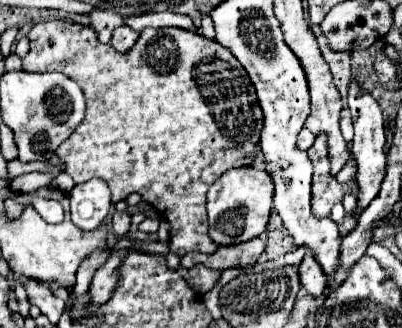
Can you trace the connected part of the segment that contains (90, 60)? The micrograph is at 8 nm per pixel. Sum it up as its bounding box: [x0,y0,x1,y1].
[24,20,264,258]

